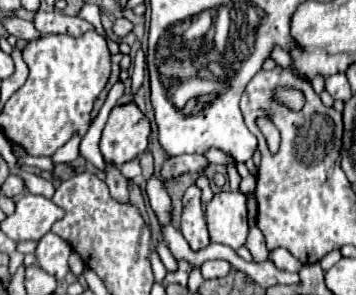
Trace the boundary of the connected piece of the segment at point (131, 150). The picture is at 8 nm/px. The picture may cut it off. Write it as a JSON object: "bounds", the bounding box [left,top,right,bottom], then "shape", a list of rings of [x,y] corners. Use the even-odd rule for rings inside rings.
{"bounds":[101,100,151,166],"shape":[[[131,100],[111,110],[101,136],[101,154],[107,162],[121,166],[147,150],[149,136],[151,122]]]}

